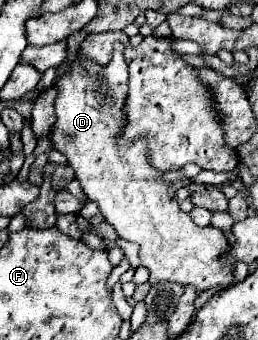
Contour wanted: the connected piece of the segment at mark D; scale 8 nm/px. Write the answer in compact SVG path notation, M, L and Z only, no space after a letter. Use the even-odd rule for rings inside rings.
M116 42L116 53L113 60L107 65L95 65L91 61L85 61L81 55L71 63L69 73L59 77L59 83L55 87L59 89L57 101L55 101L55 113L57 123L51 133L51 141L57 151L61 151L69 165L75 169L75 177L79 179L85 195L89 201L95 201L107 221L115 227L121 239L133 241L139 245L139 257L141 265L149 269L151 277L149 283L159 281L175 281L181 285L193 285L197 293L203 293L211 287L229 287L235 277L235 265L227 265L223 257L229 251L227 237L213 227L197 227L189 213L179 211L179 203L175 199L175 191L169 189L169 183L161 179L163 173L153 169L147 161L147 147L143 139L137 139L127 149L117 147L119 131L123 131L123 103L127 97L127 63L123 55L125 46Z

